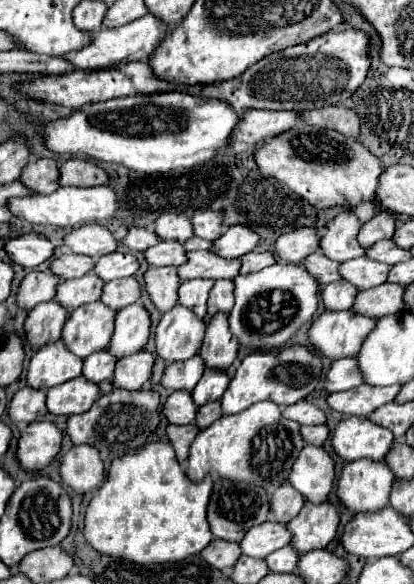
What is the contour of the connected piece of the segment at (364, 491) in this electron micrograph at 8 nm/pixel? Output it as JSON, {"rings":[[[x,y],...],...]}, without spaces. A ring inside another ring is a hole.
{"rings":[[[362,458],[362,460],[354,460],[354,462],[344,464],[344,468],[338,476],[336,496],[352,514],[376,512],[376,510],[382,510],[388,504],[388,494],[390,494],[392,482],[394,482],[394,474],[388,470],[384,460],[374,462],[374,460]]]}

